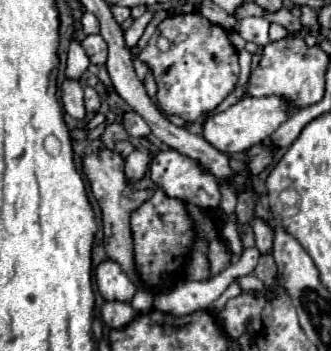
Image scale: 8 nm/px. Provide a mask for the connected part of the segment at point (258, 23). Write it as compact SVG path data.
M246 17L240 19L238 23L238 33L242 35L244 41L252 41L258 47L264 47L270 39L268 39L268 21L264 17Z

